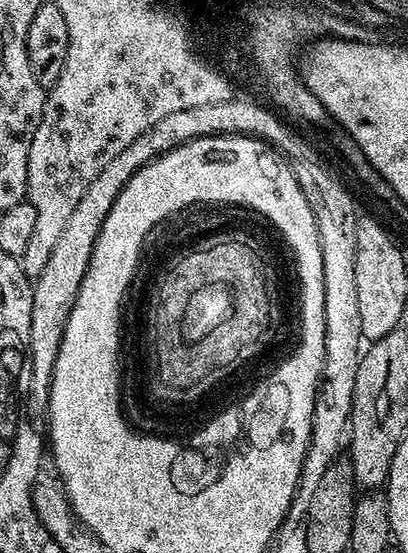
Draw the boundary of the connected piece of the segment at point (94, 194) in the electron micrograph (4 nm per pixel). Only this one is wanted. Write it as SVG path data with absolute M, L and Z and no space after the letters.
M233 98L226 102L193 106L191 110L178 110L167 118L154 122L154 126L146 130L146 134L138 134L138 138L134 138L134 142L130 142L126 150L114 154L113 160L102 169L102 174L98 174L98 178L94 178L94 182L86 186L86 194L82 194L78 206L74 206L74 214L70 214L66 221L66 227L62 229L46 267L35 277L32 285L34 306L30 310L30 354L26 367L30 370L30 393L47 394L52 385L58 346L62 346L62 334L66 330L70 310L78 298L82 278L90 266L90 254L102 230L102 222L106 222L110 206L114 206L118 194L122 194L126 182L130 182L130 178L134 178L138 170L153 163L159 156L165 156L170 150L182 146L187 140L200 140L204 136L243 134L267 142L277 153L286 157L302 194L306 194L306 202L310 202L310 210L318 226L318 238L322 242L322 274L326 286L326 354L322 383L312 415L312 436L300 468L300 485L292 507L288 510L288 517L296 518L294 510L308 510L319 480L341 455L342 445L350 428L354 382L360 365L362 345L365 343L362 317L358 314L358 285L354 282L356 239L362 216L361 213L356 213L355 198L344 189L343 182L332 176L331 170L316 157L315 150L299 144L295 134L287 128L288 124L271 107L260 104Z

